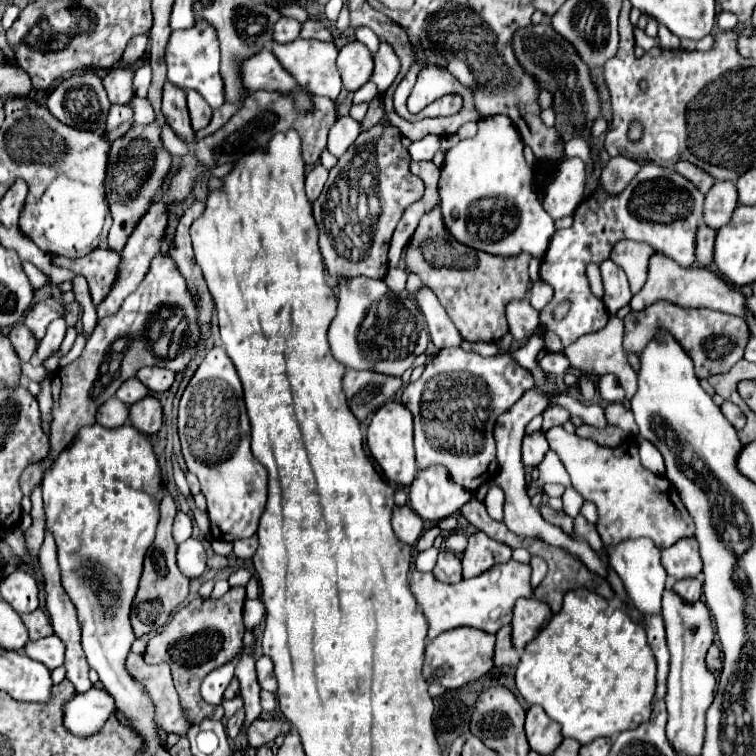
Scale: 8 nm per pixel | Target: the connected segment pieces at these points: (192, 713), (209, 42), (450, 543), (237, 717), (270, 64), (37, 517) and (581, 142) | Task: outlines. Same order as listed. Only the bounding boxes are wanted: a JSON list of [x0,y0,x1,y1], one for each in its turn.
[[145,587,245,725],[165,17,225,109],[445,533,468,555],[227,709,243,739],[241,47,313,111],[25,485,43,557],[565,137,591,171]]

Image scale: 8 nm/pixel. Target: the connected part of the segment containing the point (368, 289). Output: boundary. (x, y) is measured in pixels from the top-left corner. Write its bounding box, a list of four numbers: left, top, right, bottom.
[329,279,425,377]

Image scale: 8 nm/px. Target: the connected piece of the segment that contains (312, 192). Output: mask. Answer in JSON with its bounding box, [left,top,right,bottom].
[305,163,329,201]

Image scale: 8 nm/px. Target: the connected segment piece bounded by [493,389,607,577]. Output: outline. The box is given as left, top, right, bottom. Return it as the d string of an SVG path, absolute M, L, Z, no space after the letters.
M531 389L527 391L507 413L503 413L499 419L497 419L497 425L495 425L495 441L497 441L497 461L499 461L499 471L497 471L497 477L493 479L493 483L497 487L503 489L505 493L505 503L503 503L503 511L505 511L505 519L503 523L509 527L509 531L513 531L515 535L523 535L523 537L537 537L537 539L543 539L555 547L563 547L567 549L569 553L577 555L591 571L595 571L597 575L607 575L607 567L601 563L599 555L581 539L571 539L569 535L565 535L559 527L547 523L541 515L539 515L539 509L535 509L529 501L529 495L527 495L527 483L525 483L525 473L523 473L523 463L521 463L521 441L525 437L525 427L527 423L539 415L543 409L547 407L547 399L541 395L539 389Z

